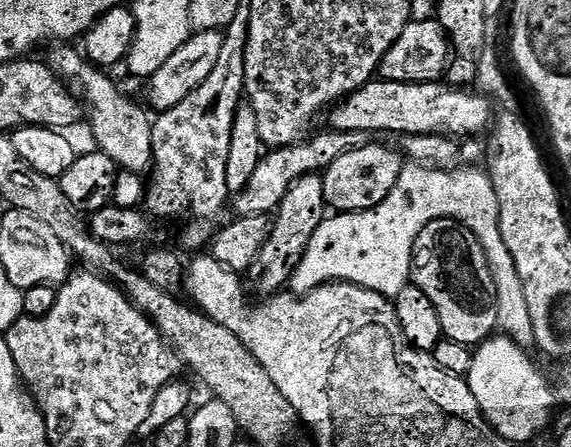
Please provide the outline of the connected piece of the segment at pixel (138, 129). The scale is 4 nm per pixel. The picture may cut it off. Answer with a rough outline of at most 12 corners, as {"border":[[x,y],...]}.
{"border":[[72,45],[49,64],[81,97],[97,148],[153,165],[151,116]]}

